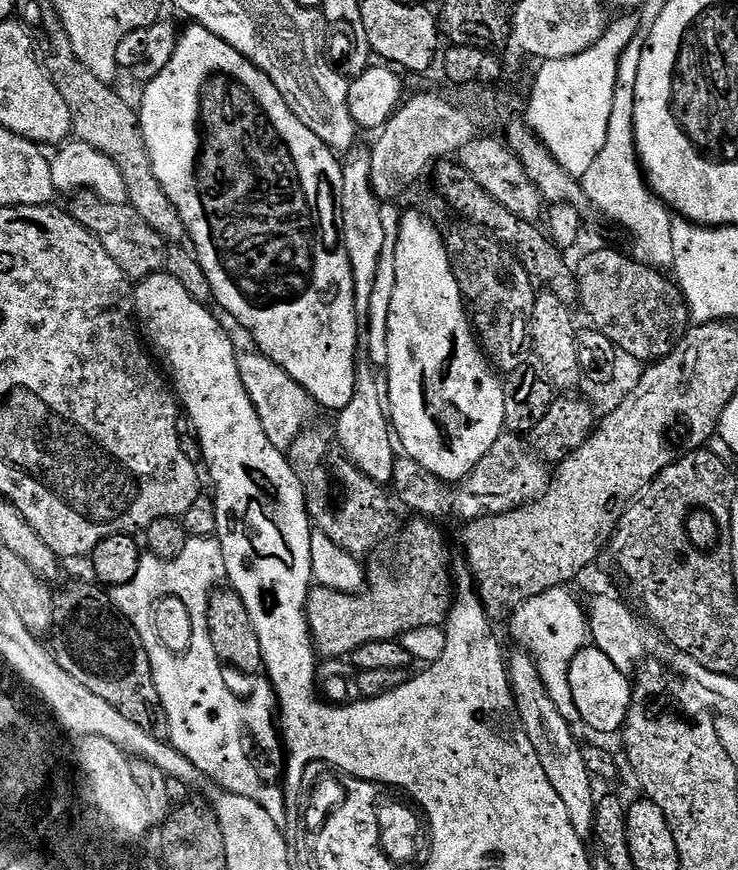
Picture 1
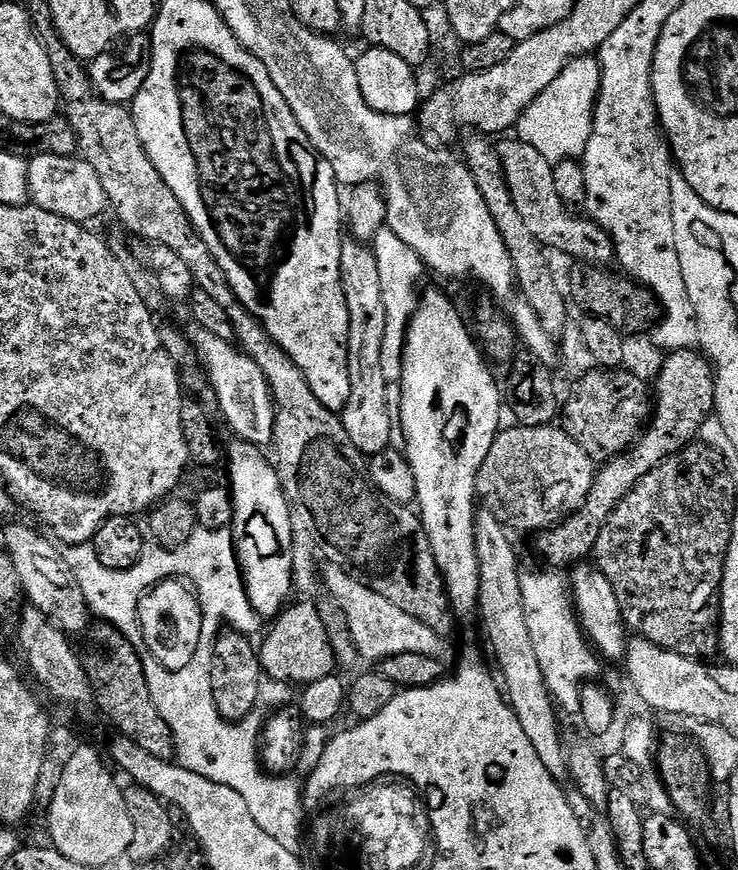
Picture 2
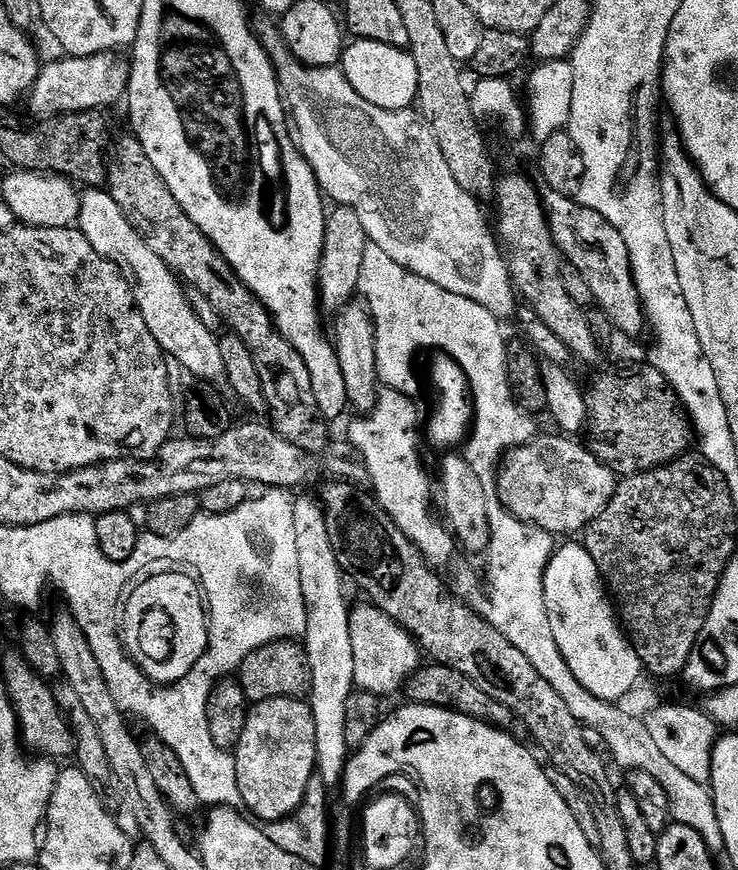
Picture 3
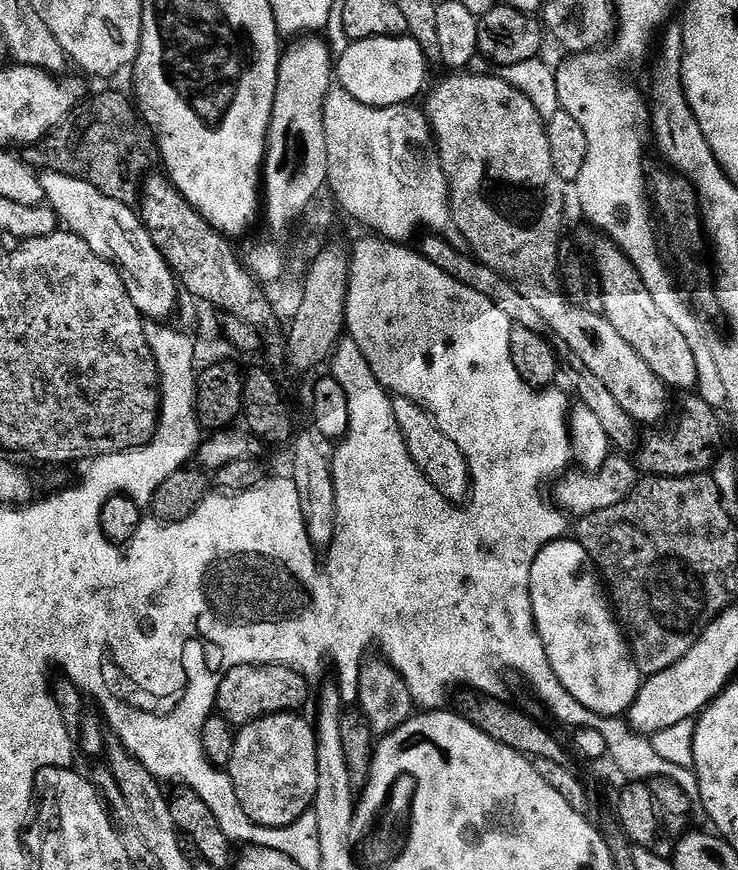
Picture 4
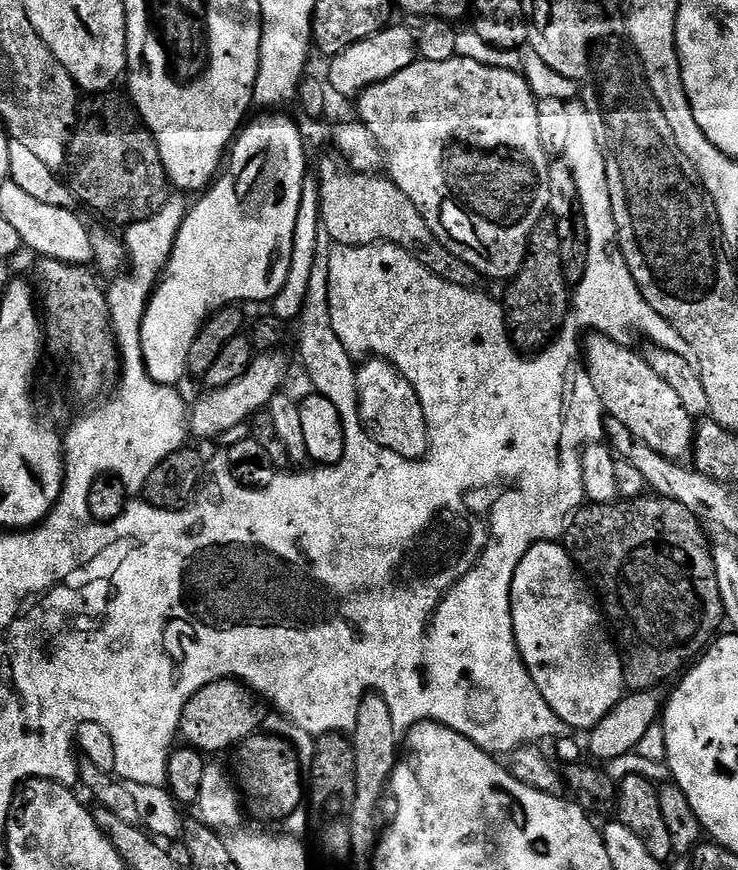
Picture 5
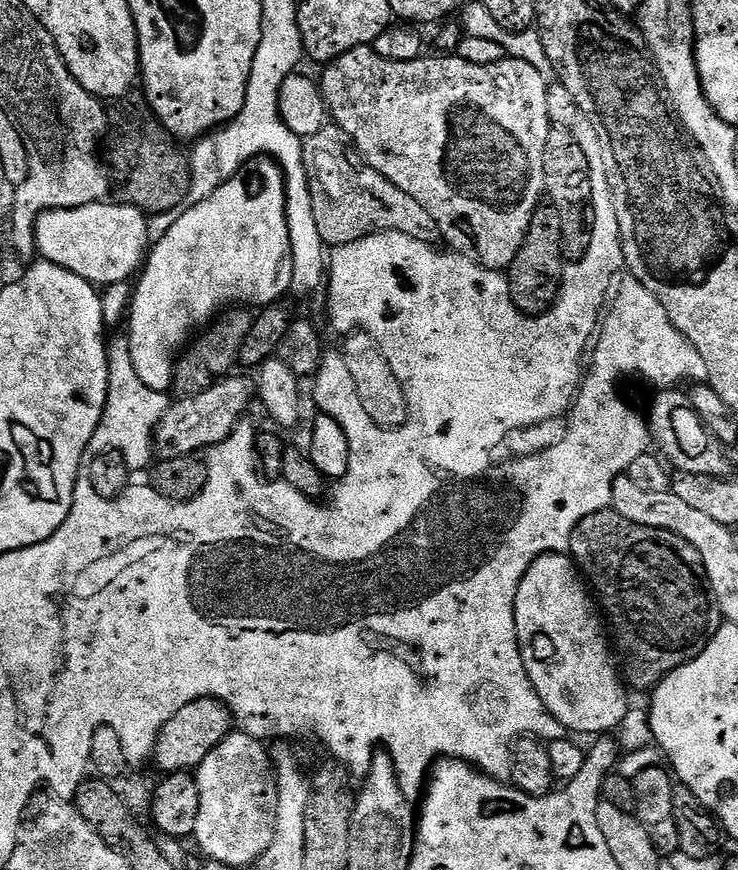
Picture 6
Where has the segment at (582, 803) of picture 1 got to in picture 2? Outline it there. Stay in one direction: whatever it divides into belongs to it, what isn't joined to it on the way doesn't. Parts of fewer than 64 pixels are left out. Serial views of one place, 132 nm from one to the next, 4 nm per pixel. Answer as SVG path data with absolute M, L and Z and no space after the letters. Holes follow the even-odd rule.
M479 509L475 520L475 550L478 554L479 564L479 606L477 608L479 619L486 628L486 634L492 648L492 652L498 662L502 676L502 686L506 693L506 699L515 710L515 716L522 725L522 730L526 733L526 738L533 743L538 751L538 758L550 770L554 780L563 781L568 773L567 751L564 745L564 738L560 736L560 726L558 724L558 713L556 703L542 674L538 663L538 656L534 651L534 642L530 639L530 630L526 623L525 606L522 602L521 590L521 567L518 568L518 558L516 552L507 536L509 533L503 524L494 518L494 515L486 509Z

